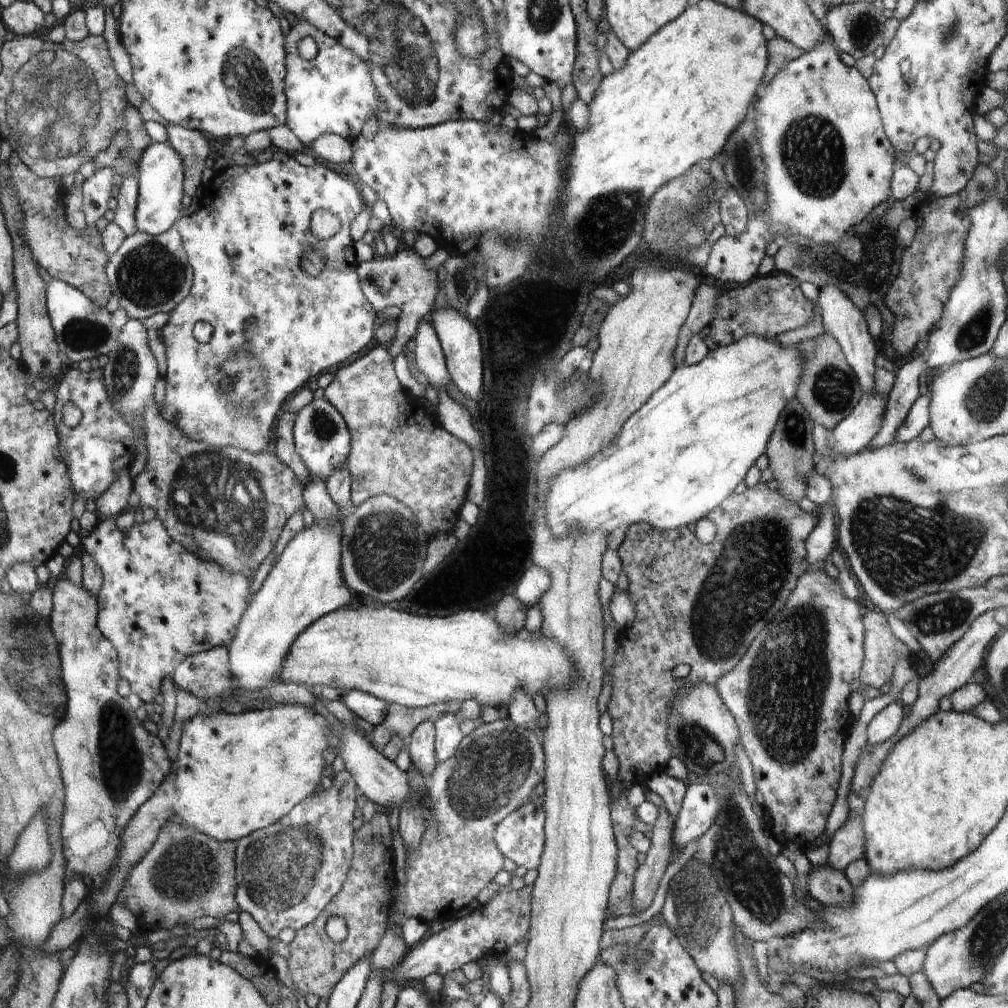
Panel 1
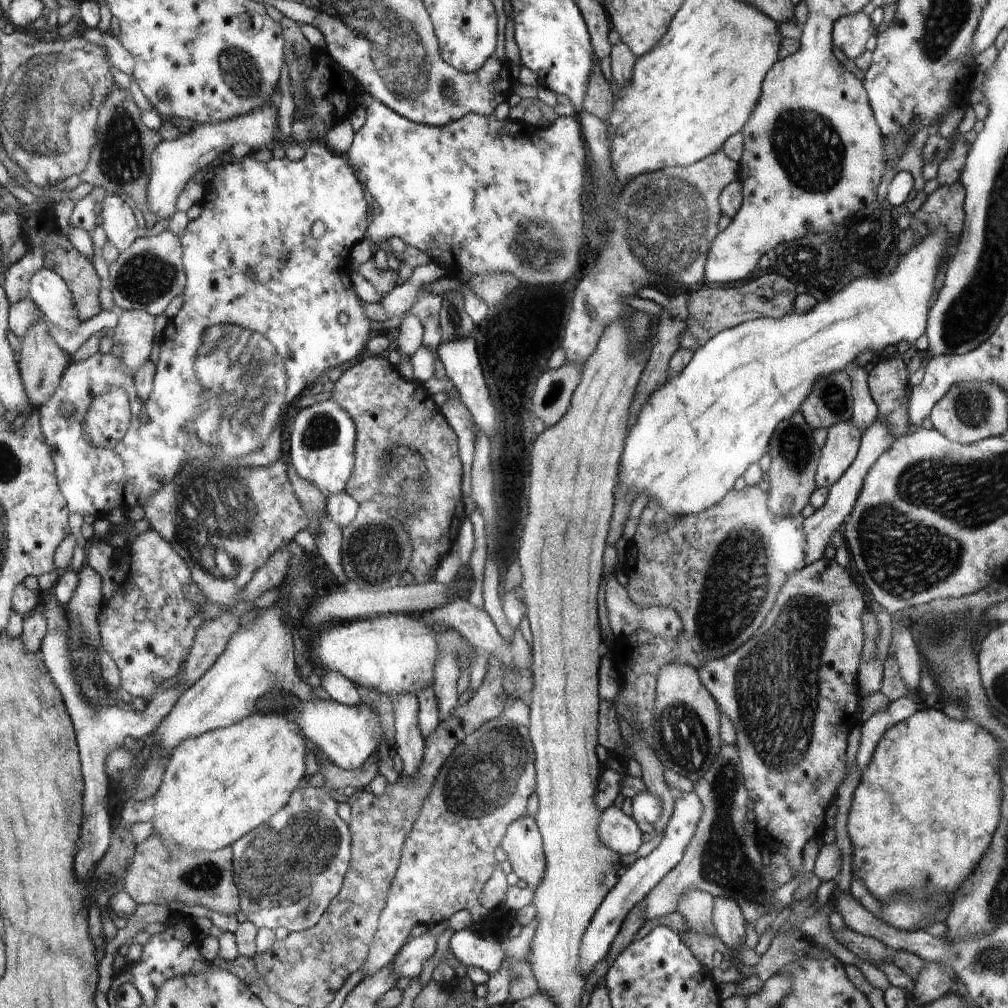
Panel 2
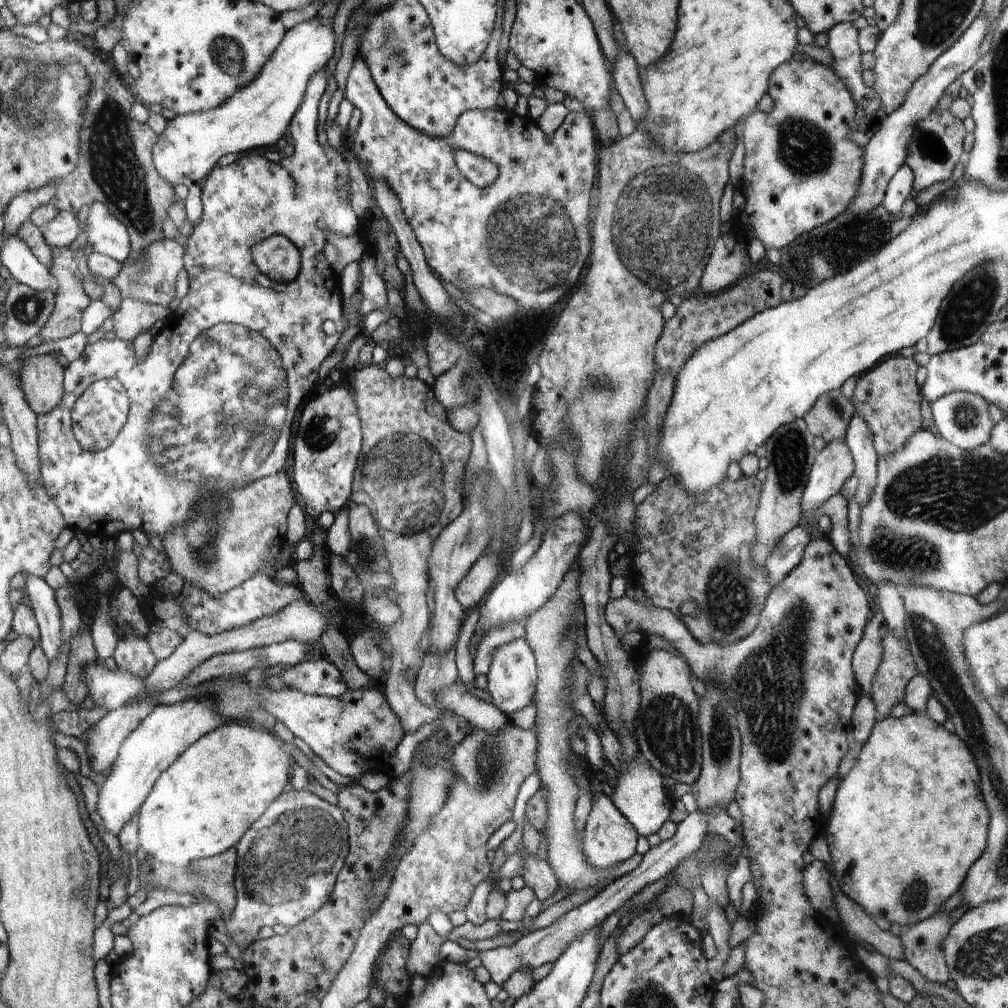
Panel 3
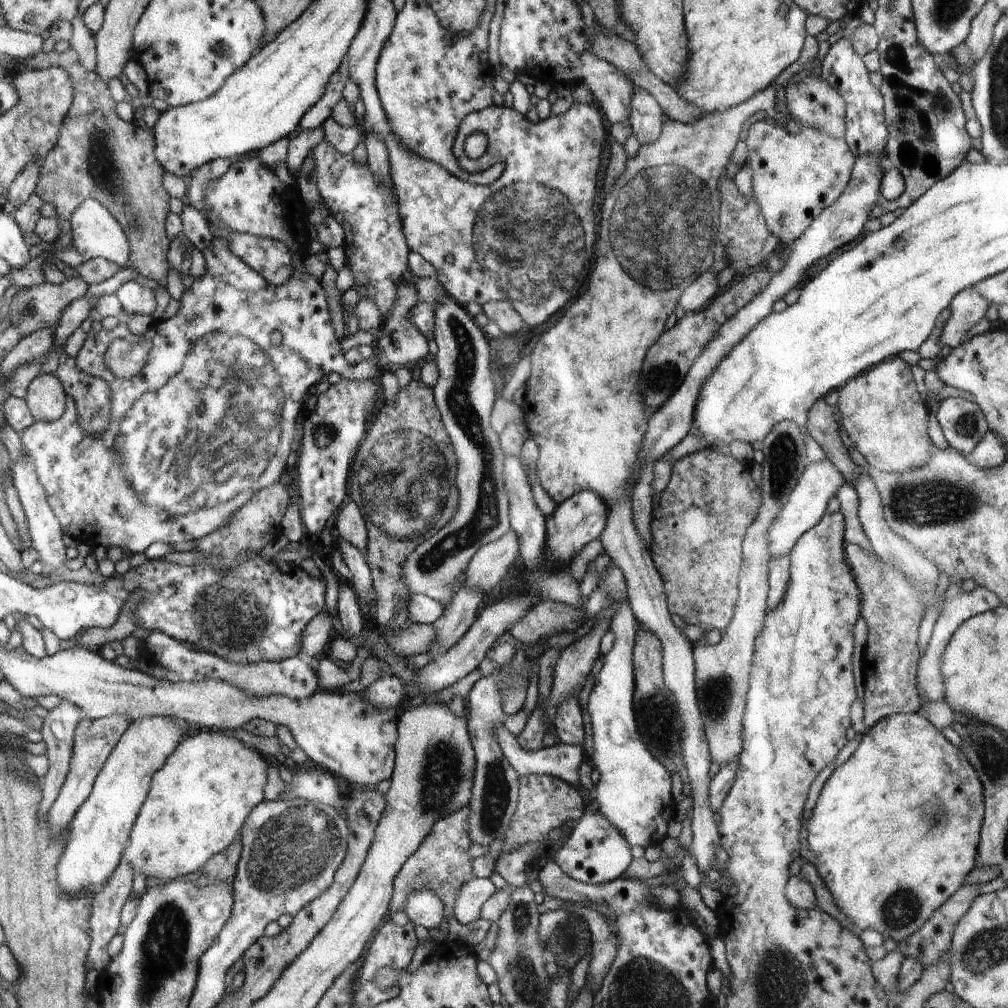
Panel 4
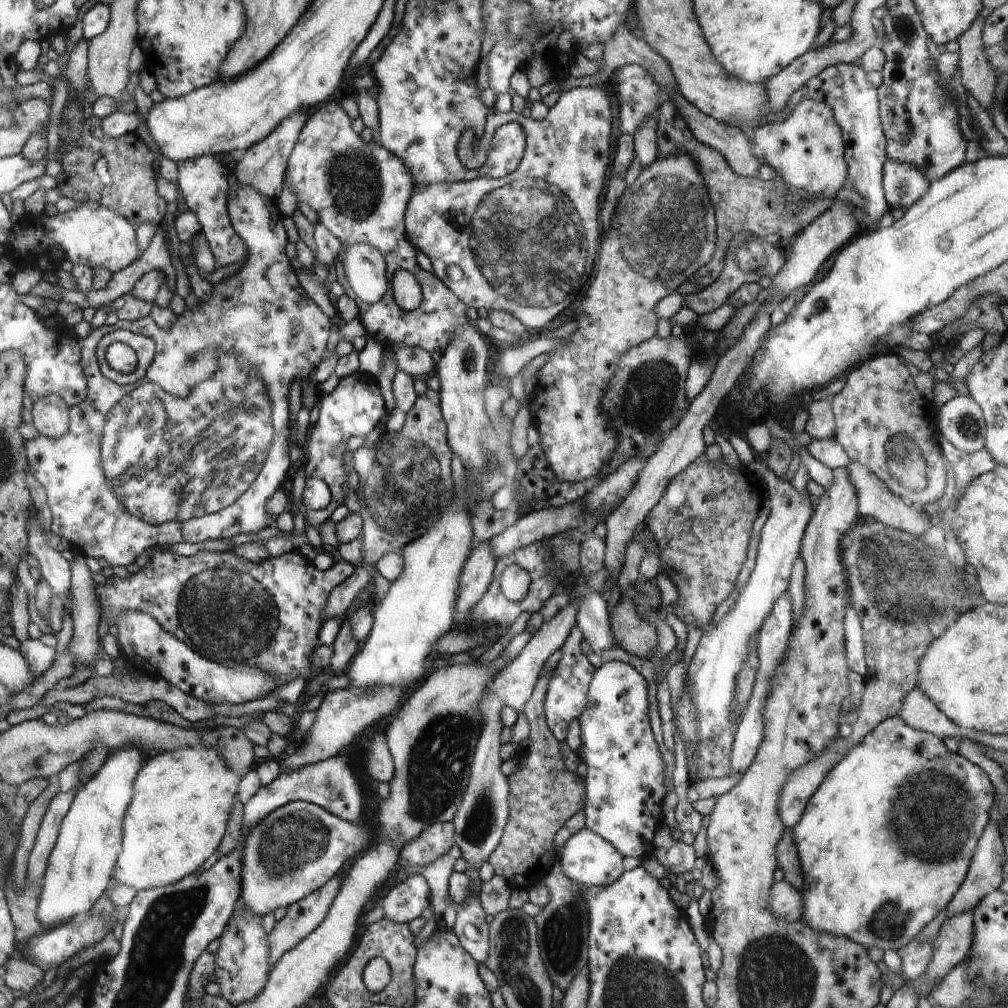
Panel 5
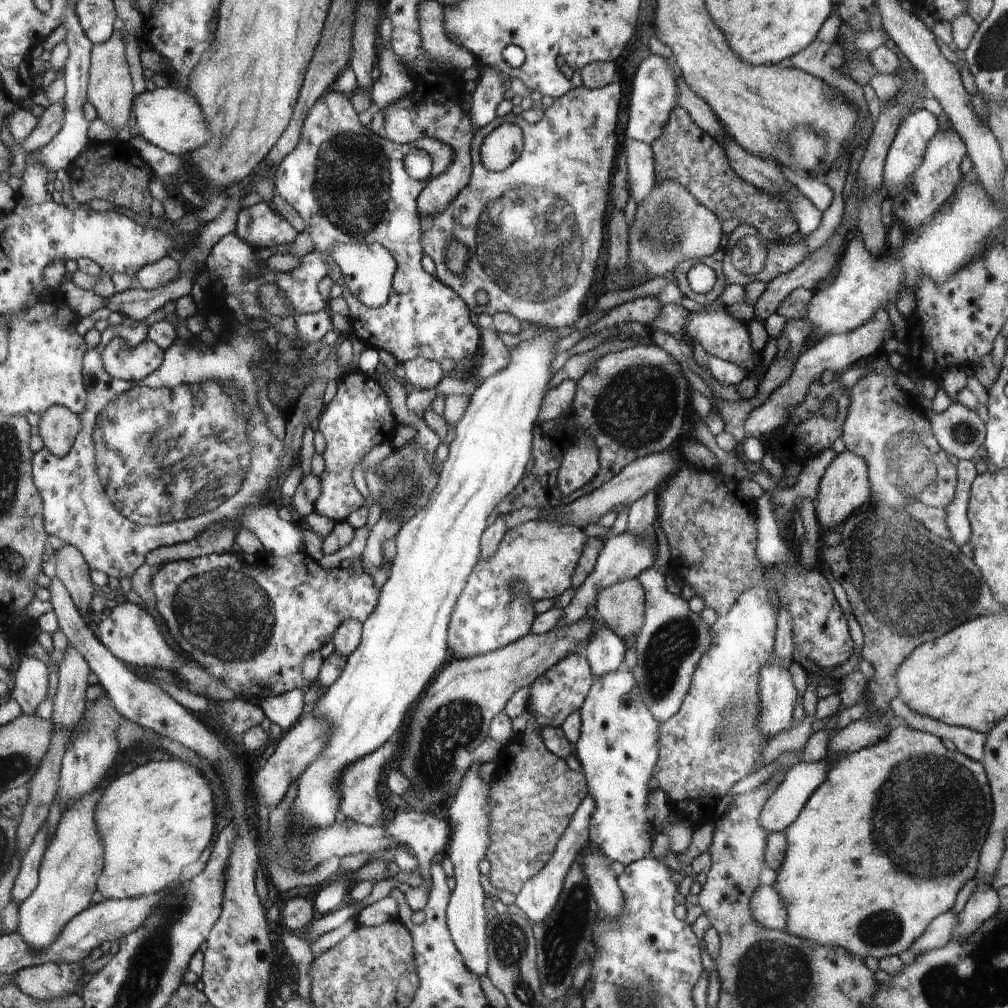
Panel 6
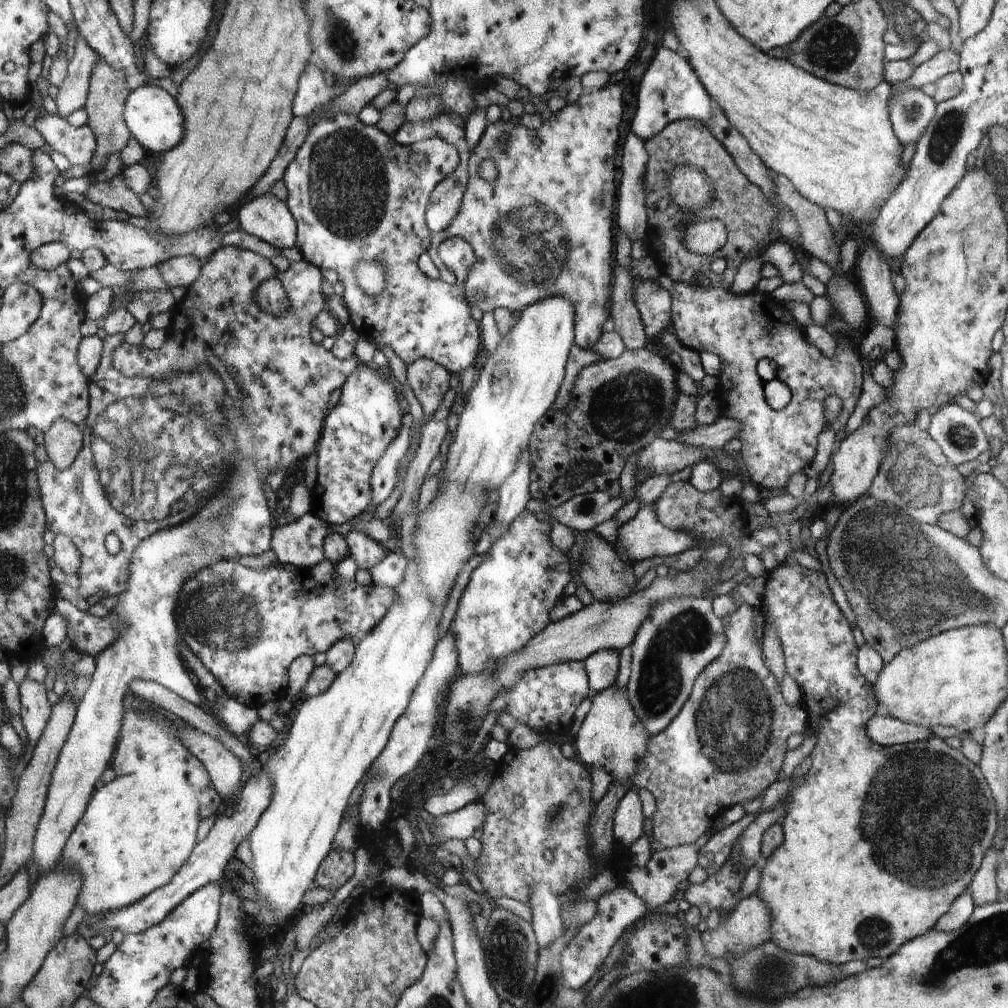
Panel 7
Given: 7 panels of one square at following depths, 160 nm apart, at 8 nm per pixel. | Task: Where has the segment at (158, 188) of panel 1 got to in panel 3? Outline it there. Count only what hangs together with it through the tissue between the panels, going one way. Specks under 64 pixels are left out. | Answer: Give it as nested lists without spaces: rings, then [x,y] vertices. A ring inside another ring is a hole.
[[[317,16],[307,22],[299,23],[288,29],[283,36],[283,42],[275,50],[275,54],[264,65],[260,76],[247,87],[240,89],[232,95],[230,100],[221,104],[218,108],[208,112],[188,113],[176,115],[173,120],[168,120],[164,132],[160,134],[158,142],[154,146],[154,163],[159,175],[170,184],[178,186],[184,184],[188,187],[189,194],[185,198],[185,211],[187,214],[187,226],[198,224],[203,215],[203,202],[201,199],[202,183],[204,178],[218,166],[218,160],[230,152],[234,154],[248,153],[260,147],[274,146],[282,141],[286,129],[290,127],[291,120],[304,103],[308,84],[312,76],[316,76],[320,70],[324,70],[328,60],[334,54],[334,33],[332,27],[323,26],[318,22]]]

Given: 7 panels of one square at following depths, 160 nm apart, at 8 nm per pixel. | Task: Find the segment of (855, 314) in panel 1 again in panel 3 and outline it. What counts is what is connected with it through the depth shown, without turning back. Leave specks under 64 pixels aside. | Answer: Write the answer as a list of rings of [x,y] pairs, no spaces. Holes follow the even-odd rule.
[[[854,414],[848,425],[845,441],[855,462],[855,472],[859,480],[856,501],[861,507],[873,489],[877,475],[877,455],[872,429],[862,415]]]

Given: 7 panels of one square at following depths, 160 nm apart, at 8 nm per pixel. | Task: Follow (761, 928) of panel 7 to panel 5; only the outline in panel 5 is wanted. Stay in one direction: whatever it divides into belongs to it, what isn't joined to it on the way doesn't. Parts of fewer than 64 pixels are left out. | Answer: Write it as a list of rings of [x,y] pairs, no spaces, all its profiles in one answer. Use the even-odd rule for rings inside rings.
[[[786,879],[776,881],[771,890],[770,906],[776,916],[785,921],[800,921],[803,918],[805,900],[803,894]]]

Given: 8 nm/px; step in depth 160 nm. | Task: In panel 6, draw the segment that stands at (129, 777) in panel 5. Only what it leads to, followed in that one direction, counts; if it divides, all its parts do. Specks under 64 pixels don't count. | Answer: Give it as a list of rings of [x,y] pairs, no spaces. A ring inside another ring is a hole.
[[[95,788],[91,794],[76,799],[64,810],[39,868],[39,883],[32,894],[19,906],[18,931],[33,949],[52,946],[67,924],[92,906],[92,894],[98,888],[100,875],[106,866],[105,844],[99,833],[96,807],[103,798],[103,789]]]

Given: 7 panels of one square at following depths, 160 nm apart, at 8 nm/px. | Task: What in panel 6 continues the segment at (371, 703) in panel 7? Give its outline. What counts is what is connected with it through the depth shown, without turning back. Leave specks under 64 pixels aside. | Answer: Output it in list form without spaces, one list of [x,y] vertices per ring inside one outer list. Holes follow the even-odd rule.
[[[542,326],[539,328],[542,330],[540,335],[510,349],[510,362],[504,370],[480,381],[471,394],[470,405],[456,425],[456,438],[449,444],[449,453],[441,466],[438,486],[432,491],[430,502],[404,523],[394,537],[397,553],[387,566],[388,576],[380,590],[378,606],[363,623],[361,644],[347,656],[342,674],[334,684],[326,688],[324,696],[312,712],[315,717],[333,724],[333,734],[328,746],[297,780],[298,794],[291,807],[293,830],[286,838],[299,862],[308,836],[331,826],[340,814],[340,780],[344,776],[344,770],[352,763],[371,755],[395,735],[404,722],[408,708],[420,698],[420,694],[429,686],[428,682],[448,656],[446,630],[449,630],[450,614],[463,588],[467,586],[467,580],[475,570],[476,563],[479,562],[483,532],[489,525],[486,518],[516,488],[531,460],[534,428],[538,422],[546,386],[553,376],[548,368],[556,357],[554,344],[560,340],[554,339],[551,333],[555,329]]]

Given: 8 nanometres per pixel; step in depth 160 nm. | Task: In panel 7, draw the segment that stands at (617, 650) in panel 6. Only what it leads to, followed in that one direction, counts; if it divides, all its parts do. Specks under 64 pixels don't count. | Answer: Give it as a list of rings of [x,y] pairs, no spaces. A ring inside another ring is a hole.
[[[616,650],[596,652],[584,662],[591,695],[604,692],[615,685],[619,675],[619,652]]]

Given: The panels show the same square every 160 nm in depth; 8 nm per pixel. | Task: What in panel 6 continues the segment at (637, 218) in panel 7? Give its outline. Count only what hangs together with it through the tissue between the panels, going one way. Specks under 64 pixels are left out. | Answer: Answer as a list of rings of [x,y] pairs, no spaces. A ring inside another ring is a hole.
[[[626,138],[622,150],[627,160],[631,196],[638,204],[656,184],[651,145]]]

